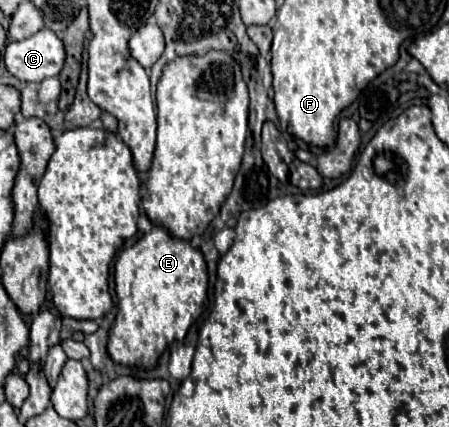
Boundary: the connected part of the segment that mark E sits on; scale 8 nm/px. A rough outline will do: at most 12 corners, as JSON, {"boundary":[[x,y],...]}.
{"boundary":[[152,225],[114,265],[108,353],[152,369],[202,315],[208,269]]}

